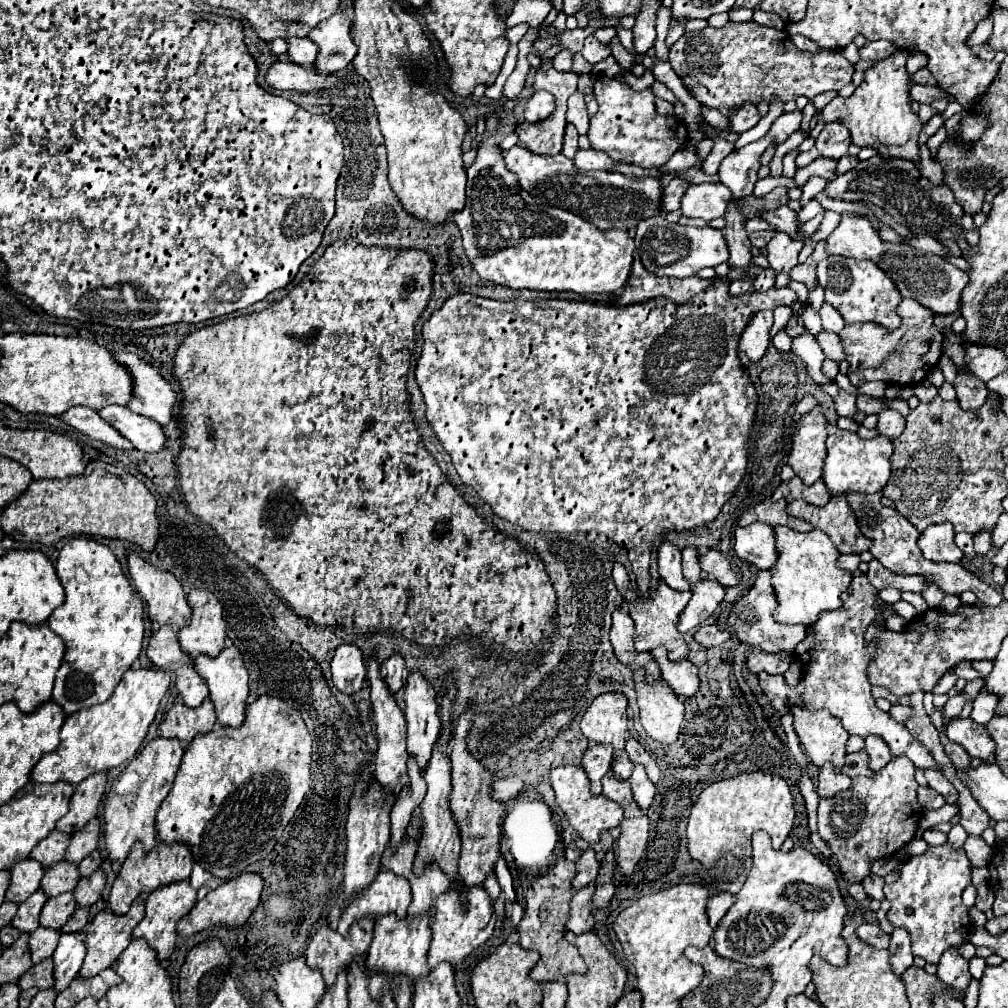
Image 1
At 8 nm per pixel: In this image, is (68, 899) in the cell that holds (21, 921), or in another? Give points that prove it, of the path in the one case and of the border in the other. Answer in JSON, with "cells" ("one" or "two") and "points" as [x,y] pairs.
{"cells":"two","points":[[40,926],[40,912],[42,912],[42,908],[44,907],[44,904],[46,903],[46,900],[48,900],[49,897]]}

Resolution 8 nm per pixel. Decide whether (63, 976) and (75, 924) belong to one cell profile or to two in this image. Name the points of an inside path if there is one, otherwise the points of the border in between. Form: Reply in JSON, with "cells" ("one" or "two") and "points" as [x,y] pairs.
{"cells":"two","points":[[61,935],[72,935],[73,933],[80,934]]}

